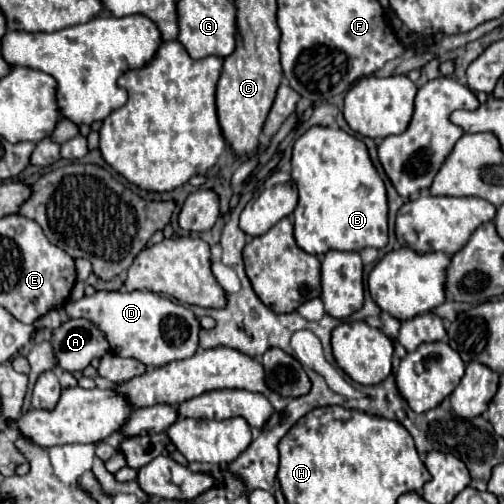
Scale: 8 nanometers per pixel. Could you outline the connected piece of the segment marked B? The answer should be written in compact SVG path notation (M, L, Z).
M319 125L307 129L293 145L291 177L299 191L299 203L293 211L295 241L303 251L321 257L331 249L361 251L365 247L381 249L387 245L387 191L361 139L345 133L343 129Z

